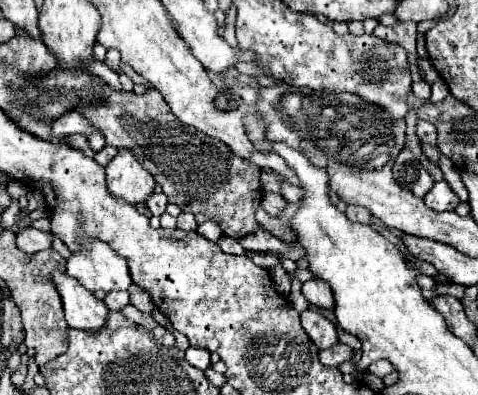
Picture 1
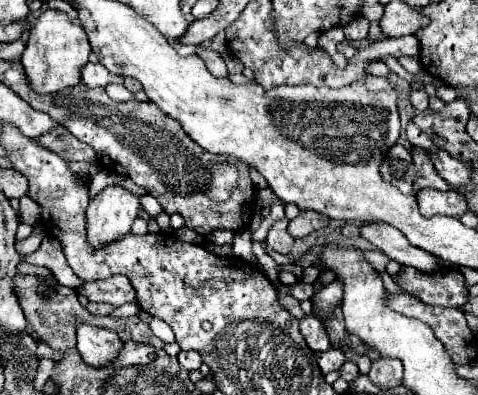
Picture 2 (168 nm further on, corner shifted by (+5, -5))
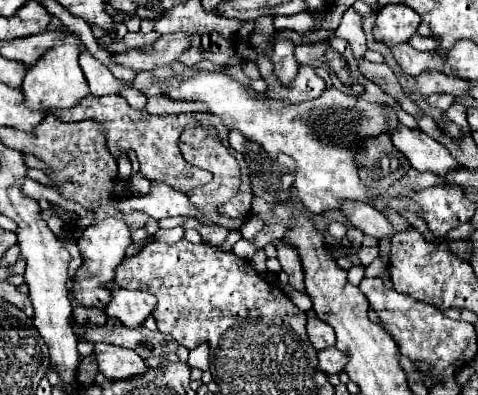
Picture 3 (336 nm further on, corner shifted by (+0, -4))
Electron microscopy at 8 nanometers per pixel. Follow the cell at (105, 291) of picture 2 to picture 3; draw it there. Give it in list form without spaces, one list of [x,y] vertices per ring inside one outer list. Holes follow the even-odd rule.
[[[123,287],[113,289],[111,301],[105,305],[105,313],[109,317],[117,317],[125,327],[141,325],[151,315],[153,309],[155,309],[155,295]]]

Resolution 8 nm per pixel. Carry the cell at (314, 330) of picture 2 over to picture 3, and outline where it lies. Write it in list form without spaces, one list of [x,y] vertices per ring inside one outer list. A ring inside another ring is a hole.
[[[317,317],[307,319],[307,335],[309,335],[309,341],[313,343],[313,347],[317,351],[335,345],[335,333],[331,331],[331,327],[327,323],[323,323]]]

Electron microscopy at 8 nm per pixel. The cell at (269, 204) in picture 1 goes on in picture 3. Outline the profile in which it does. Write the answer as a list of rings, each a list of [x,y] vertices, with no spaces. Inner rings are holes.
[[[285,241],[277,243],[277,259],[283,267],[283,271],[289,275],[289,283],[299,289],[301,293],[305,293],[303,287],[303,267],[301,267],[301,257],[297,253],[297,249]]]

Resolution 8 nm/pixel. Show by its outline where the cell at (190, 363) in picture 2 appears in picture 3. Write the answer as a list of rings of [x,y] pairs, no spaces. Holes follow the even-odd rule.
[[[207,343],[191,349],[187,363],[189,363],[189,367],[197,367],[201,371],[207,371],[209,369],[209,349],[207,349]]]

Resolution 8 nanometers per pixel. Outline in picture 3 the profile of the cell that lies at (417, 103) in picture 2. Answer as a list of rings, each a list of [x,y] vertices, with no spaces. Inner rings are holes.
[[[431,95],[431,97],[427,97],[425,101],[427,101],[427,105],[431,105],[431,107],[437,107],[437,109],[441,109],[441,111],[447,111],[449,105],[455,103],[455,97],[453,97],[453,95]]]

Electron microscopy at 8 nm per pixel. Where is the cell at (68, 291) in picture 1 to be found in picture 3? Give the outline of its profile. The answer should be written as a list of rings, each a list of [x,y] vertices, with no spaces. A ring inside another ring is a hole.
[[[95,343],[95,359],[99,371],[109,379],[125,379],[127,375],[139,375],[145,361],[135,353],[111,343]]]

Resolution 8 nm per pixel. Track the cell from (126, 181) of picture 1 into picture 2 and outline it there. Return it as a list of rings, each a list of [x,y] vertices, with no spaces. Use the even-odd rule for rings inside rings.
[[[118,184],[104,188],[86,210],[88,244],[100,248],[130,234],[138,210],[140,198],[126,188]]]

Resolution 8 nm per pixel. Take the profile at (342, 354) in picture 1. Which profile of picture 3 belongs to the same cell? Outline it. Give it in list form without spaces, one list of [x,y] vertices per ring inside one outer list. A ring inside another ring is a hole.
[[[327,347],[319,351],[319,369],[327,375],[331,373],[341,373],[347,365],[347,355],[337,351],[337,347]]]

